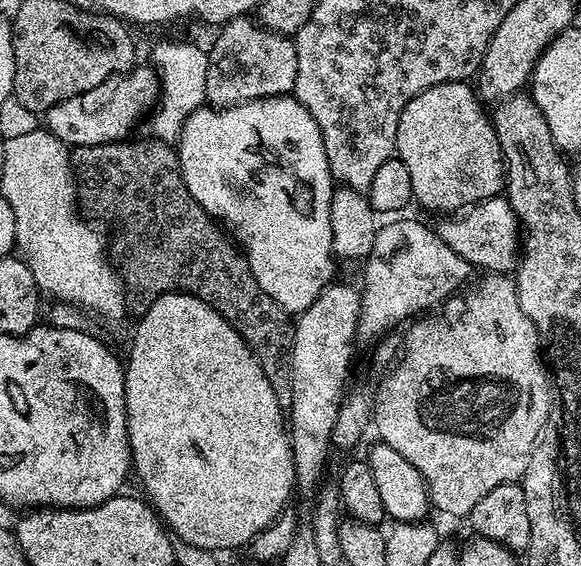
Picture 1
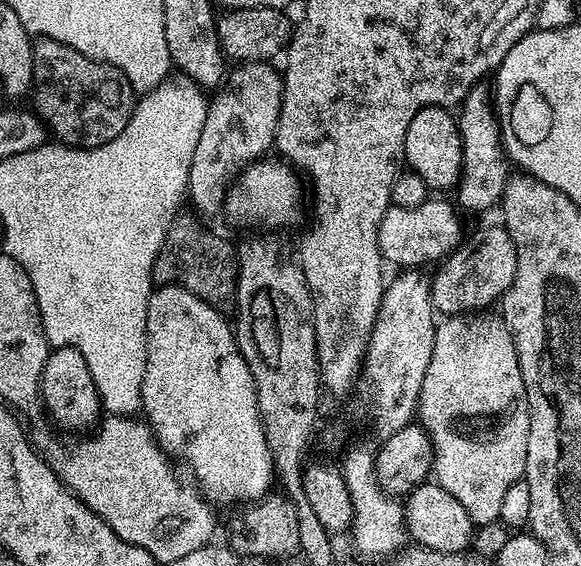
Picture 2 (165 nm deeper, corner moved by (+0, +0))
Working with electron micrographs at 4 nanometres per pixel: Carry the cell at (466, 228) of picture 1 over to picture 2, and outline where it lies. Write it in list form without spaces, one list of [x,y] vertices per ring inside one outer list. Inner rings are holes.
[[[429,198],[422,206],[413,208],[389,207],[378,226],[378,246],[381,257],[389,265],[397,264],[400,270],[420,270],[423,264],[435,265],[452,255],[461,247],[460,220],[456,217],[455,203]],[[389,260],[389,261],[388,261]],[[436,260],[436,261],[435,261]]]

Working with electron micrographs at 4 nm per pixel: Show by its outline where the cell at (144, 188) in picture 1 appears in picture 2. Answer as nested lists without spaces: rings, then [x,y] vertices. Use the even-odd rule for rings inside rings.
[[[177,219],[169,228],[158,258],[152,267],[152,278],[157,285],[177,284],[190,290],[213,306],[224,306],[236,295],[236,254],[237,249],[228,240],[215,236],[203,228],[201,221]]]

